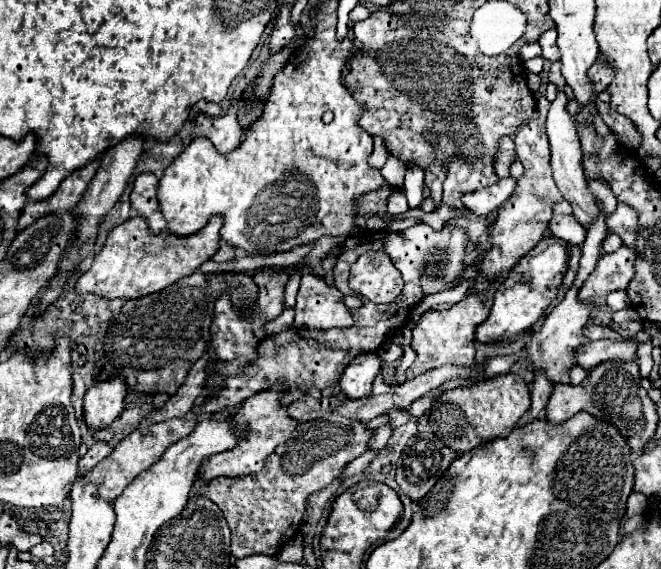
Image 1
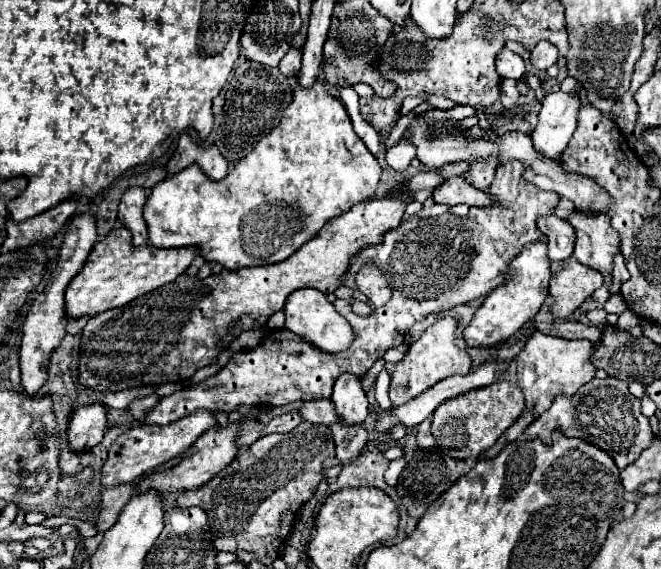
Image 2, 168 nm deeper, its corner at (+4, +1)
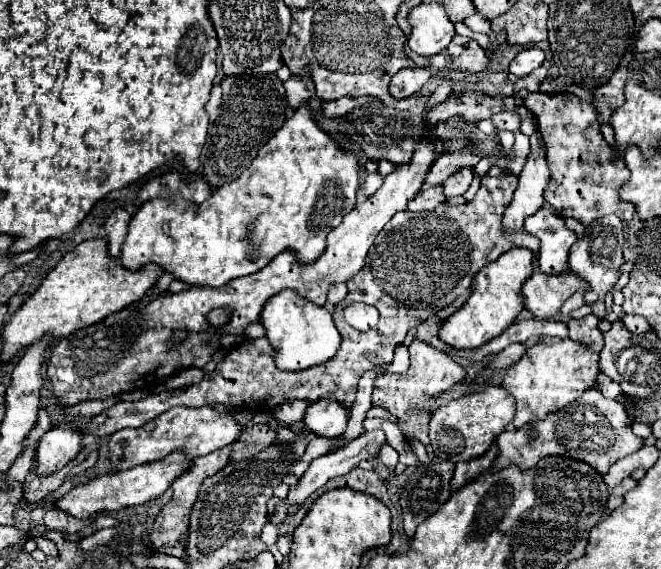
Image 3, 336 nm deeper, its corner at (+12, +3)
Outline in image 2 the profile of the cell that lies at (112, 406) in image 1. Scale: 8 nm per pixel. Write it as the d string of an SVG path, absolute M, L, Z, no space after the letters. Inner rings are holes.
M100 403L90 407L80 407L70 415L66 431L68 445L76 453L92 449L102 441L104 431L106 431L106 407Z

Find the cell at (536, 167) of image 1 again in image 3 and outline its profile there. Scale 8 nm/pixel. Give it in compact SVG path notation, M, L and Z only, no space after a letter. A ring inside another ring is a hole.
M498 171L496 175L488 173L482 177L482 185L476 197L466 205L438 205L434 211L428 213L396 213L374 239L362 271L348 281L346 299L335 307L333 319L340 329L342 345L336 357L332 357L324 365L314 365L312 369L302 369L300 373L284 373L276 369L276 349L268 345L266 337L246 339L238 347L230 349L226 357L216 365L216 369L198 385L190 385L178 391L162 391L134 403L120 401L108 411L96 415L88 425L82 427L82 431L92 431L92 435L96 437L104 437L126 427L142 427L160 413L168 411L168 407L176 405L202 407L222 403L236 409L244 407L246 403L246 407L268 411L268 407L274 409L290 399L316 401L320 397L332 395L334 399L350 407L360 375L372 369L376 363L390 363L394 349L404 341L406 333L416 327L416 323L444 309L456 297L468 297L472 291L474 275L480 269L494 263L512 247L528 247L534 251L535 260L538 259L540 241L536 241L536 237L524 233L524 229L516 233L508 233L502 229L504 211L512 201L514 191L516 177L512 173ZM354 301L362 301L378 309L380 323L376 327L376 333L372 333L372 329L362 333L344 321L343 309Z

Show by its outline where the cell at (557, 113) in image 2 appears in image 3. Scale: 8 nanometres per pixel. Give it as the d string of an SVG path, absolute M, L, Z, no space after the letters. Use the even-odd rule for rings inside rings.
M536 129L530 135L530 153L520 173L520 183L514 193L512 203L508 205L504 213L504 229L514 231L520 229L524 219L536 213L544 205L544 189L548 185L548 161L546 161L546 149L544 149L544 137L540 137L540 131Z

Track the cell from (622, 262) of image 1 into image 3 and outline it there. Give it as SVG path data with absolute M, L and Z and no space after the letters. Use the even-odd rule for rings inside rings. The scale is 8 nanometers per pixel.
M536 267L532 277L524 283L524 305L534 313L536 319L552 319L562 303L572 297L578 289L588 289L588 283L576 273L548 275Z

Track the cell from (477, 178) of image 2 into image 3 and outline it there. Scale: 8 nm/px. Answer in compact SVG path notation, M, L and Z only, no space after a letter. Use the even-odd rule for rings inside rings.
M460 169L458 173L454 173L452 177L448 177L442 187L444 187L444 195L450 199L450 197L456 197L456 195L462 195L470 183L472 183L472 169Z

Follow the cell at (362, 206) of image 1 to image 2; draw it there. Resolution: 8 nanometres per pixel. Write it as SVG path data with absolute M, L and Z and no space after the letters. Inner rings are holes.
M420 171L412 179L406 181L406 187L414 195L416 201L424 203L442 181L444 181L442 175L438 175L436 171Z

